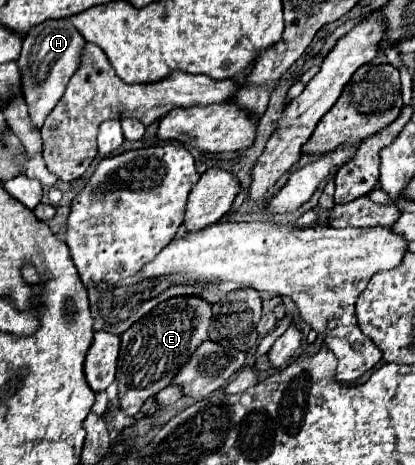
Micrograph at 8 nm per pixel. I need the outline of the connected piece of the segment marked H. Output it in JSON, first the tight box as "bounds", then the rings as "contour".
{"bounds":[17,20,85,128],"contour":[[[49,20],[45,24],[39,24],[33,28],[25,40],[23,50],[17,60],[23,76],[23,94],[25,102],[29,106],[29,116],[35,128],[41,128],[45,122],[45,116],[55,108],[57,100],[63,96],[65,86],[69,78],[77,72],[81,66],[81,56],[85,48],[85,38],[73,28],[71,20]]]}

